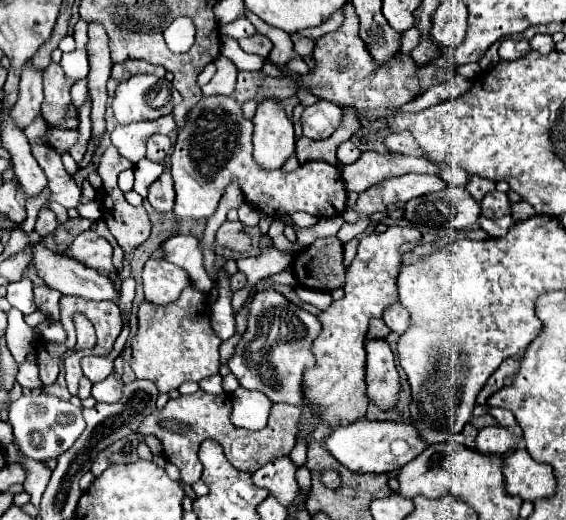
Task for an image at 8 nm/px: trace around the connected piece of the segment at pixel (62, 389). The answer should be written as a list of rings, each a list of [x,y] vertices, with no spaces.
[[[63,362],[60,365],[60,373],[57,377],[57,381],[55,381],[53,385],[45,387],[43,391],[45,391],[47,395],[57,395],[57,397],[63,399],[63,401],[69,401],[69,399],[71,399],[71,393],[67,391],[67,385],[65,385],[65,369]]]

